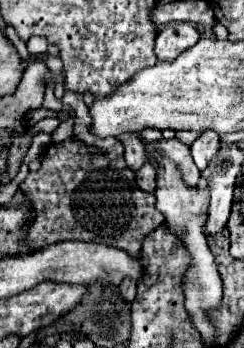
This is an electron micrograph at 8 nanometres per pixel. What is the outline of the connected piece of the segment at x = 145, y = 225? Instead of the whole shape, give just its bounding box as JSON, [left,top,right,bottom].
[21,138,165,256]

